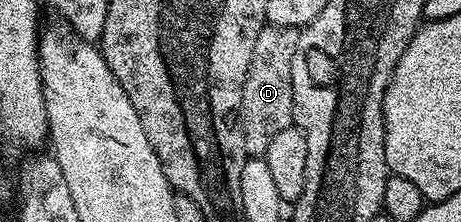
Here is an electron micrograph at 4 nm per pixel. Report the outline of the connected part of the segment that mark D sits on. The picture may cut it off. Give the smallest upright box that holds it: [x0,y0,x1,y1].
[238,25,299,158]

